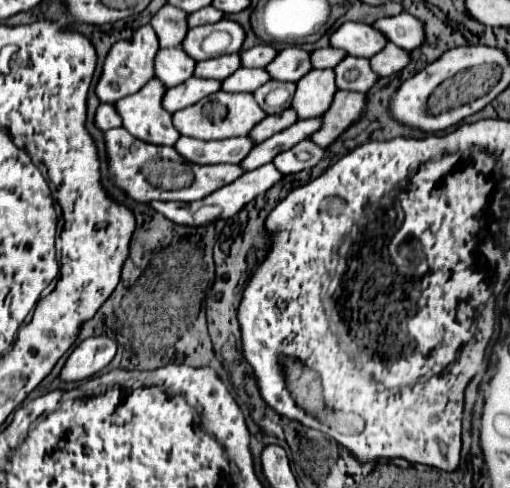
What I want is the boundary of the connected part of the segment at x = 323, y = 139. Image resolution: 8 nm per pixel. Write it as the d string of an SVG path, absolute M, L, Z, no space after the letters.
M337 91L329 109L321 115L321 127L309 137L319 147L329 147L363 113L365 95L357 91Z

